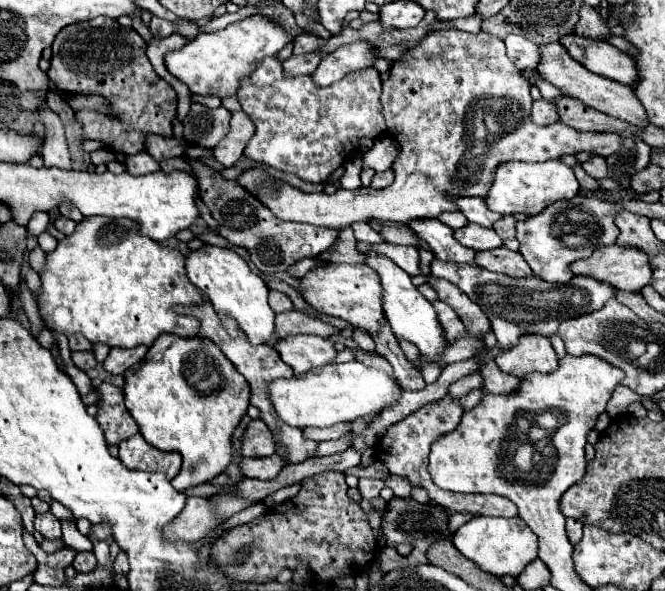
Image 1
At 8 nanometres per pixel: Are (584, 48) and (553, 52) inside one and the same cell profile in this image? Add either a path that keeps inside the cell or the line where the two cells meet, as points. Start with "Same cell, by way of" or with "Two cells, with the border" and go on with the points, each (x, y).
Two cells, with the border (561, 40), (562, 45), (570, 53), (571, 58), (585, 65), (588, 71), (593, 71), (596, 75), (602, 75), (602, 77), (613, 79), (625, 85)

